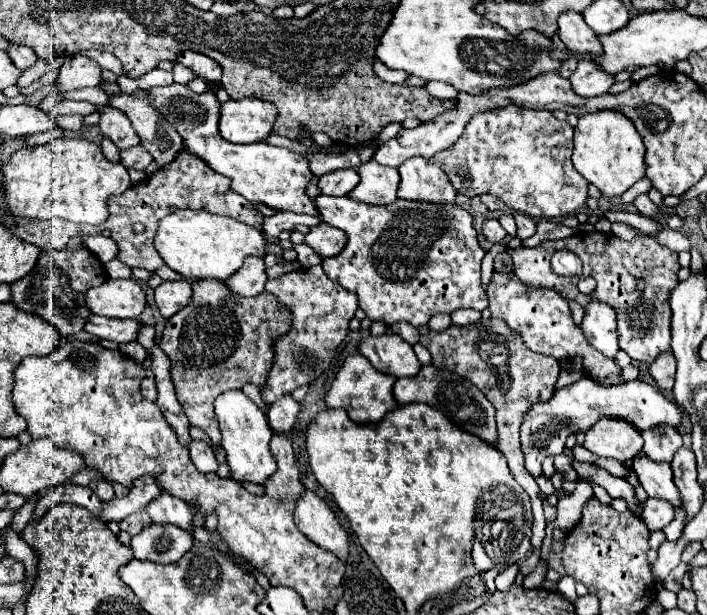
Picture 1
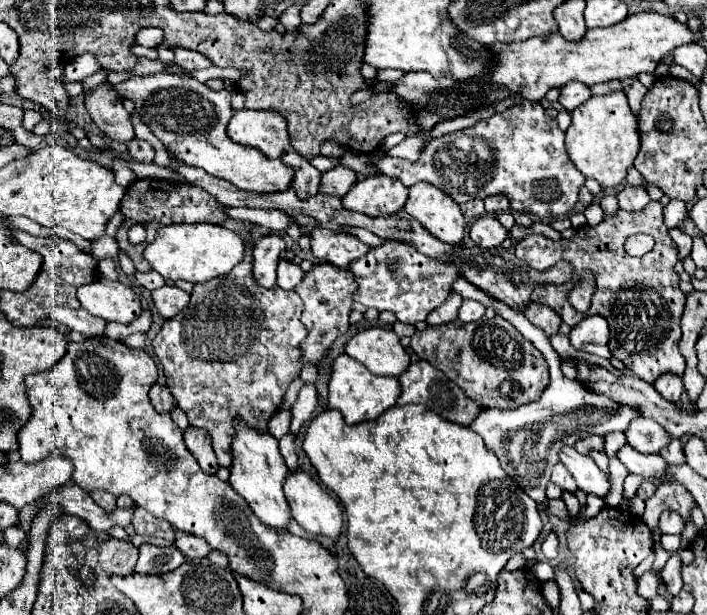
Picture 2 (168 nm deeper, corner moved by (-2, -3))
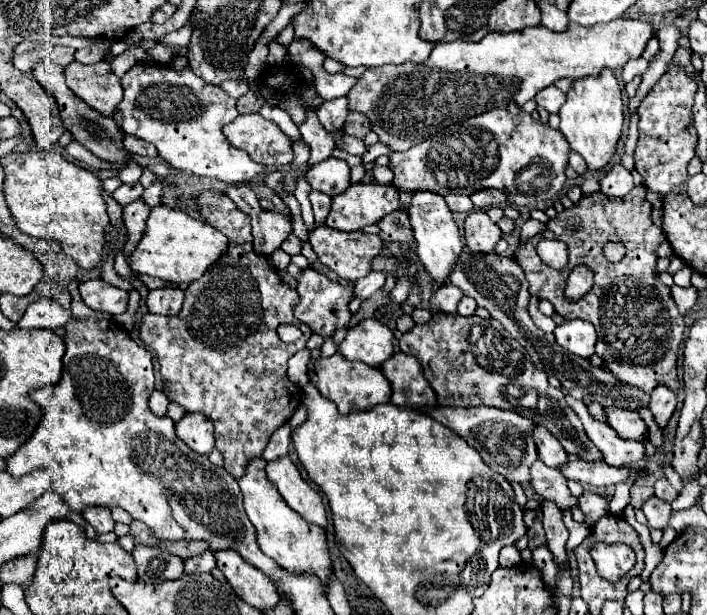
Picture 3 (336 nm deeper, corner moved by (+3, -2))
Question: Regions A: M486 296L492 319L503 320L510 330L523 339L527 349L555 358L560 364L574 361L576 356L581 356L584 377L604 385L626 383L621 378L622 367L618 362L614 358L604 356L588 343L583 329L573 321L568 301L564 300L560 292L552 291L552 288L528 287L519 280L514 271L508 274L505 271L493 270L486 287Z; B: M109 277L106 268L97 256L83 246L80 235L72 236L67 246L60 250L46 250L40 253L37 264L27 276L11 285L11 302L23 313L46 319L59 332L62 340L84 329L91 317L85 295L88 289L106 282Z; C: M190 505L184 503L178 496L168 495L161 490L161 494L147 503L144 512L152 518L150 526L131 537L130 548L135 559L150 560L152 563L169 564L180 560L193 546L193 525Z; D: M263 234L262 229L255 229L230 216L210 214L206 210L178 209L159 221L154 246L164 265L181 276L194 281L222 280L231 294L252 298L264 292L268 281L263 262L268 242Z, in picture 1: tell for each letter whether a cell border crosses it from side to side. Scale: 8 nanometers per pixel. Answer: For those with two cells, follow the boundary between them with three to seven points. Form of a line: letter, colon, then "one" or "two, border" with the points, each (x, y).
A: one
B: one
C: two, border (152, 523), (174, 523), (190, 534)
D: two, border (262, 258), (248, 256), (238, 270), (224, 281)

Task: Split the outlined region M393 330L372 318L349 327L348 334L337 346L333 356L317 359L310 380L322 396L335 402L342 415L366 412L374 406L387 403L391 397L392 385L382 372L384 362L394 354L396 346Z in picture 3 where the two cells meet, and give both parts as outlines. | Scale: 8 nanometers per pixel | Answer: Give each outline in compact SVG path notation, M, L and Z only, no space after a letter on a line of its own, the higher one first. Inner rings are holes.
M366 319L349 327L337 351L346 360L362 361L372 368L383 367L395 352L396 342L392 331L378 320Z
M338 352L328 358L317 359L315 362L310 380L322 396L335 402L342 415L372 410L374 406L387 403L391 397L392 385L385 378L381 367L372 368L362 361L346 360Z

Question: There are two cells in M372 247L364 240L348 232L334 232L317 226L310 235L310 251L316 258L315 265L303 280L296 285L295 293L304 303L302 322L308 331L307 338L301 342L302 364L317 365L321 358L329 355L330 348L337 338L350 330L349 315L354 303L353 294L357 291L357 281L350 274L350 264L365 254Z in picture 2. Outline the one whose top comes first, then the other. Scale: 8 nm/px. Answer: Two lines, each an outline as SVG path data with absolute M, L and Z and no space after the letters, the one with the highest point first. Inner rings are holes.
M321 226L311 231L310 251L316 260L341 269L350 270L350 264L369 253L371 249L364 240L352 233L334 232Z
M318 261L312 268L308 273L304 273L305 277L294 290L304 303L301 320L308 331L307 338L300 346L302 364L317 365L321 358L329 355L333 342L350 330L349 315L354 303L353 294L358 285L350 270Z

